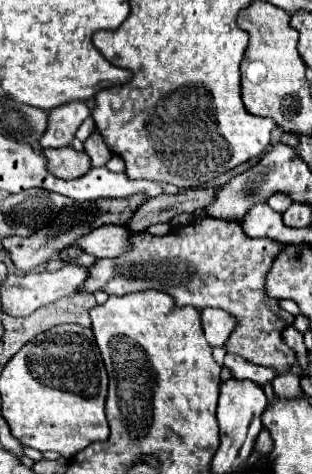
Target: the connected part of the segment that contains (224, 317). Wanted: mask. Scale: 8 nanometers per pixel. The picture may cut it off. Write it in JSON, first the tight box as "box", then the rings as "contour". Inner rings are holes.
{"box":[201,308,237,348],"contour":[[[219,308],[201,310],[201,320],[203,320],[205,338],[213,348],[223,346],[237,326],[237,318]]]}

